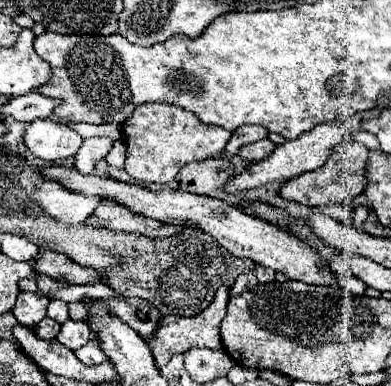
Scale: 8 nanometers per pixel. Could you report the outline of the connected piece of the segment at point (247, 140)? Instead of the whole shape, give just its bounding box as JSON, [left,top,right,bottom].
[226,126,268,154]

